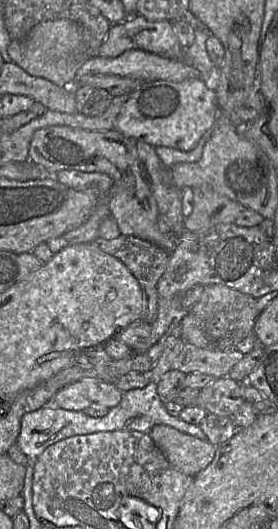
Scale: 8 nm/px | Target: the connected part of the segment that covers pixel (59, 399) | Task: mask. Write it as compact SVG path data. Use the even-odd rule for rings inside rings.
M86 379L60 389L54 395L51 404L73 411L83 411L91 406L113 408L121 402L123 394L114 382Z

